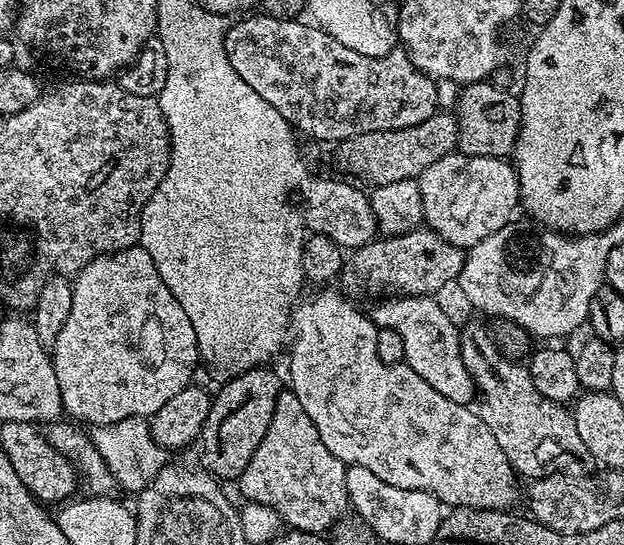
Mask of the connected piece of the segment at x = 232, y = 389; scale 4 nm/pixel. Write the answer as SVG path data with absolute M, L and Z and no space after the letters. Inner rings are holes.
M268 366L252 368L232 380L223 381L219 385L220 393L211 397L202 433L202 445L204 444L202 464L217 481L239 481L246 466L250 466L250 458L254 458L254 450L262 446L266 430L270 430L274 406L282 391L279 378L270 369Z

